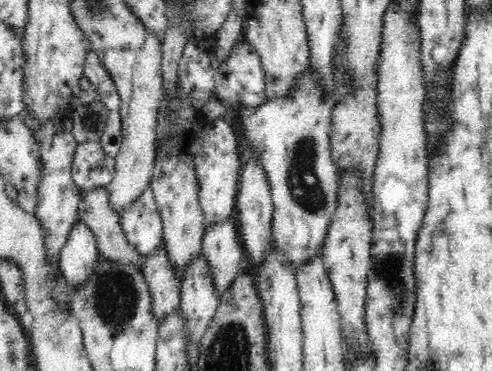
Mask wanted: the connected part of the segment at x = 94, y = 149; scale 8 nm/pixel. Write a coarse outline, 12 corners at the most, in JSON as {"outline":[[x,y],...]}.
{"outline":[[100,141],[78,144],[71,165],[81,196],[106,188],[115,158]]}

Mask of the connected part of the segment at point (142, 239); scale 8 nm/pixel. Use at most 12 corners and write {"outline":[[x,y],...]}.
{"outline":[[148,187],[120,216],[142,255],[163,241],[162,215]]}

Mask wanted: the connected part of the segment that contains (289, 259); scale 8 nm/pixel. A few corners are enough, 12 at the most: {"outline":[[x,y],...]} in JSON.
{"outline":[[306,67],[286,98],[245,107],[294,271],[337,208],[335,104]]}

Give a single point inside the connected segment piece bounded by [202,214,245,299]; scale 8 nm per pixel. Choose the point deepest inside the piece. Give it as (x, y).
(221, 245)

